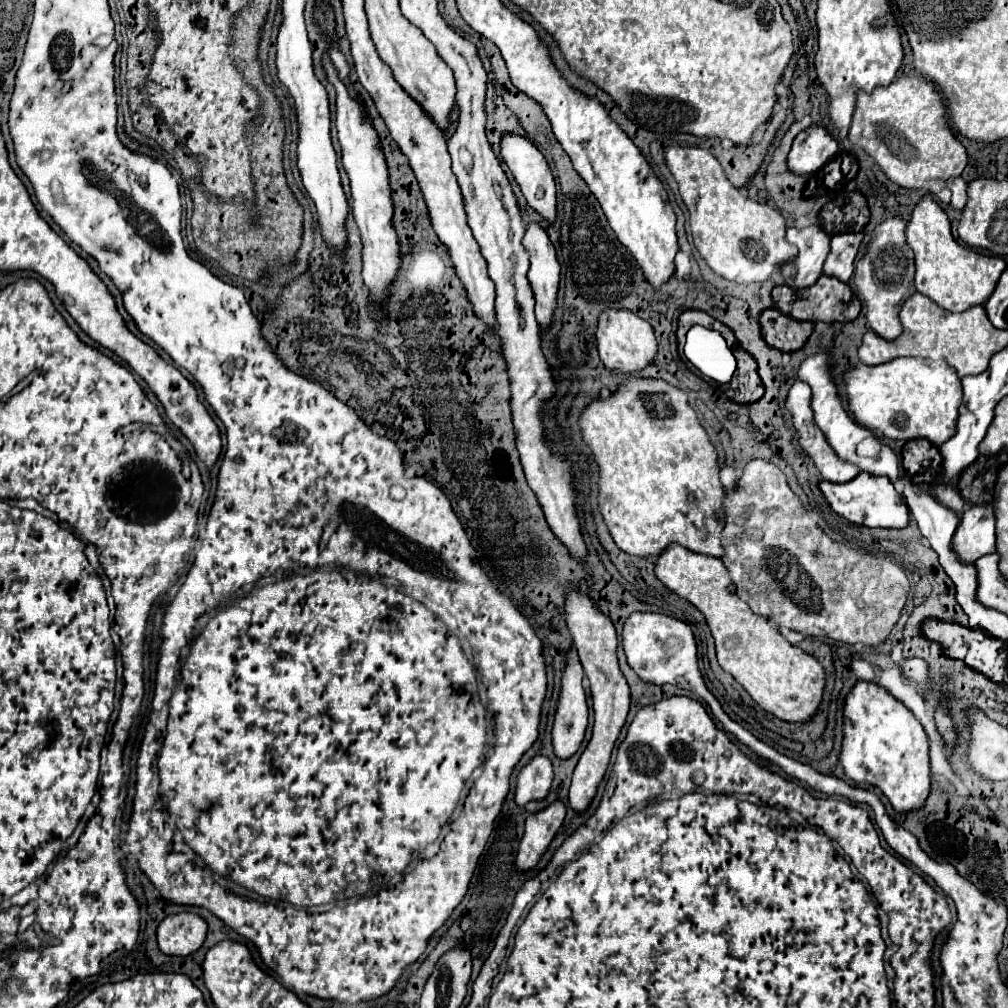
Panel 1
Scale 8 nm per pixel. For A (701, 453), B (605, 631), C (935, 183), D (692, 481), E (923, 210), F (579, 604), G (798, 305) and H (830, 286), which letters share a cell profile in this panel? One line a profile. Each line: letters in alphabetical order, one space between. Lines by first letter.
A D
B F
C
E
G H

